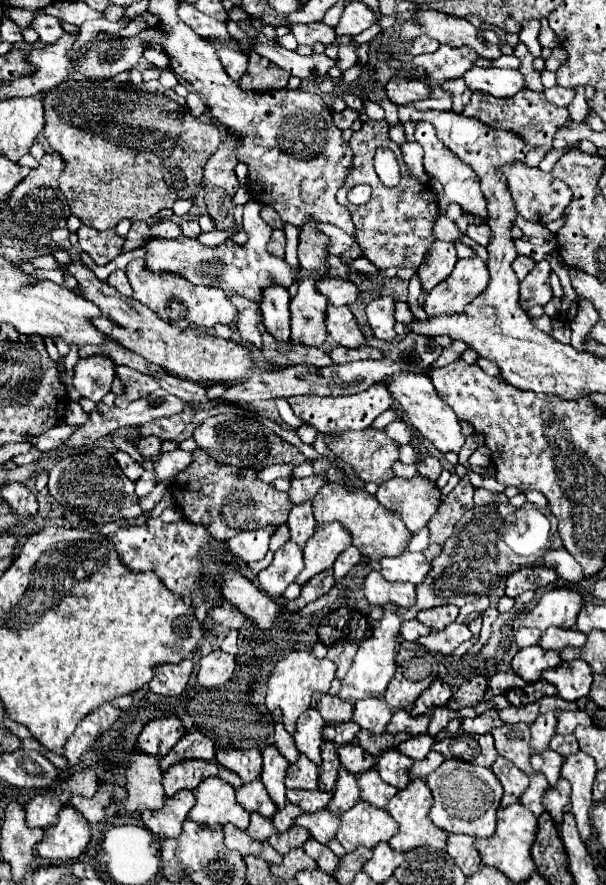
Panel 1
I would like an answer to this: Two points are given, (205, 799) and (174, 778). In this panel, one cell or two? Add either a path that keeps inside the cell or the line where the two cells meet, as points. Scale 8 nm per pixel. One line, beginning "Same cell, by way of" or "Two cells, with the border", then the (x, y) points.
Two cells, with the border (193, 791), (198, 787), (198, 784), (202, 783), (202, 780), (210, 776), (225, 780), (235, 789)

